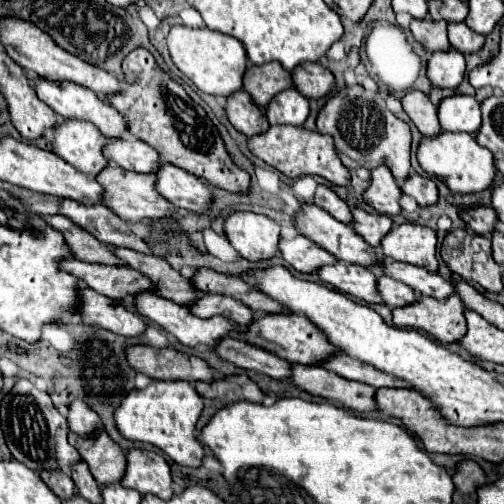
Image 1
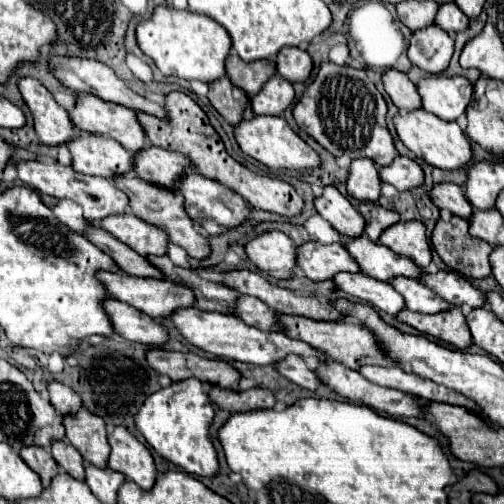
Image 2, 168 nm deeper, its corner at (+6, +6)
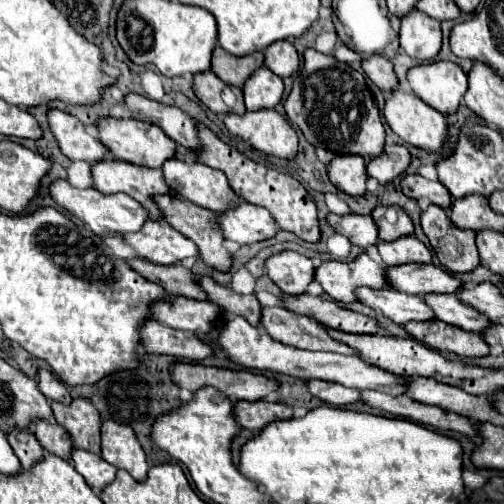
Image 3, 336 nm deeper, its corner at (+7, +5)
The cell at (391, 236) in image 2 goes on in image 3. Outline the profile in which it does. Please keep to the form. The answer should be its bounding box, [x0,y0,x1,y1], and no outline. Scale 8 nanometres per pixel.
[378,237,432,267]

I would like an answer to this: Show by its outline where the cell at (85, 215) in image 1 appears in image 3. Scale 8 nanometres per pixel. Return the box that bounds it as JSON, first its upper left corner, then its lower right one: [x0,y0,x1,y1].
[124,219,198,265]

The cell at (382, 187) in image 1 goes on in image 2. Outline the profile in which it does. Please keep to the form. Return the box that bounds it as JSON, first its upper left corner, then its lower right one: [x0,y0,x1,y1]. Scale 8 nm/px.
[347,158,381,202]

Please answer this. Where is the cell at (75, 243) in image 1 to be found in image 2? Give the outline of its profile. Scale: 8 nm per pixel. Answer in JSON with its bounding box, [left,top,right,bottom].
[85,226,167,280]

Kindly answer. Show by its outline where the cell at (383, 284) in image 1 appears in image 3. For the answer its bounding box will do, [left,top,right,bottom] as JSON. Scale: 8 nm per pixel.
[424,293,490,333]

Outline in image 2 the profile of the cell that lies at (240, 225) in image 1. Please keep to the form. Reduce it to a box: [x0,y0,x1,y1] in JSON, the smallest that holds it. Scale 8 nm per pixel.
[245,230,297,280]

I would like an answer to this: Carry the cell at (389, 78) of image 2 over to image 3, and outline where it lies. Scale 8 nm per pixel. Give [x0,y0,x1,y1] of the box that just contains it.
[362,55,398,95]

